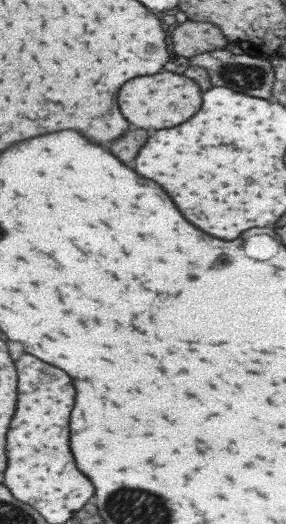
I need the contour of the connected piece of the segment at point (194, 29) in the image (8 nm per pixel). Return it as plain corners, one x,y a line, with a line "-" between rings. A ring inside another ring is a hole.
187,19
178,24
172,32
172,42
177,55
185,55
186,58
209,52
217,48
225,48
227,44
233,44
231,39
221,31
221,27
213,23
199,23

